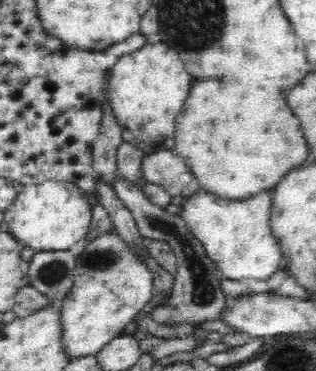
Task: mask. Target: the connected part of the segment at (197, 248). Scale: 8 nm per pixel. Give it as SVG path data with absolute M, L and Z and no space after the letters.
M118 176L112 187L117 198L123 202L123 205L131 213L131 218L135 225L137 225L139 234L143 235L145 240L153 239L167 243L176 258L177 272L172 276L174 278L173 290L161 304L157 304L157 306L153 306L149 310L149 317L159 324L169 325L173 323L199 324L205 322L205 320L221 320L221 310L225 308L229 300L228 296L221 289L220 281L223 277L218 269L218 265L208 257L204 244L192 233L189 225L179 215L171 214L165 208L152 204L145 196L145 193L143 193L143 190L135 187L132 181L127 181Z

